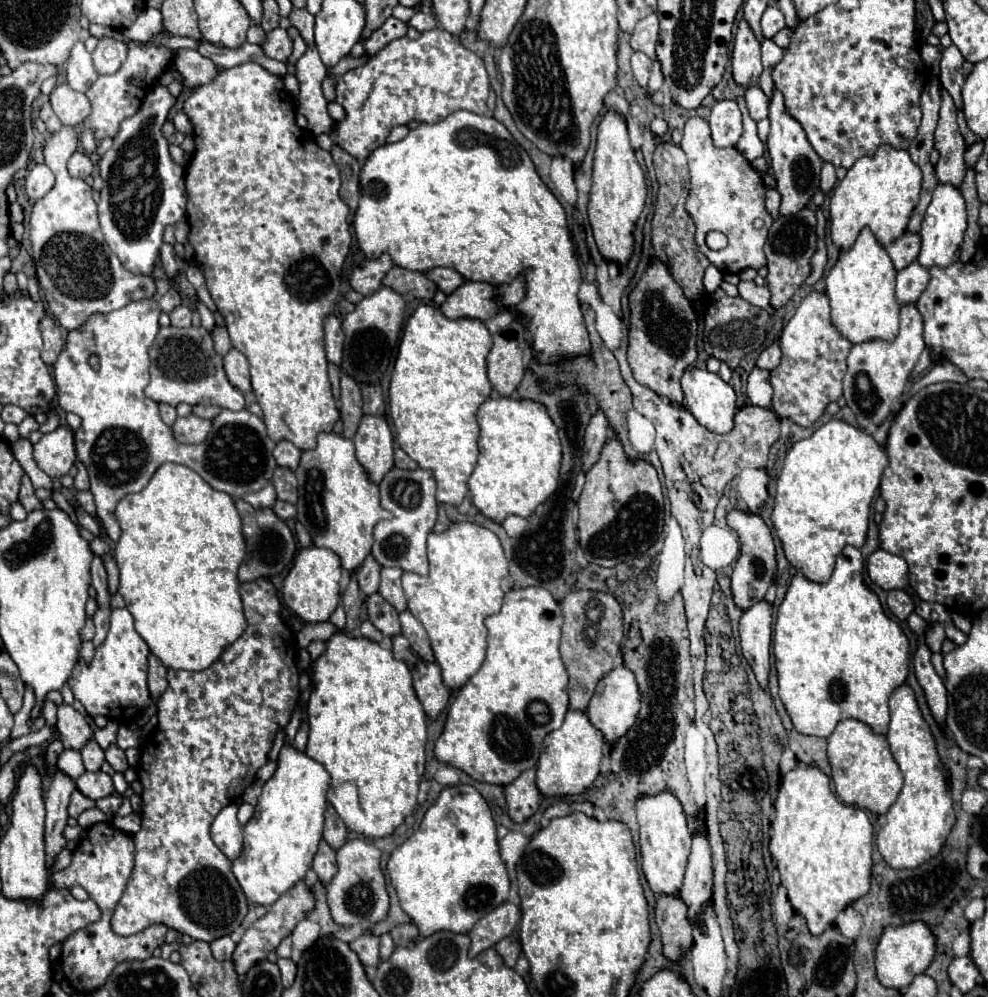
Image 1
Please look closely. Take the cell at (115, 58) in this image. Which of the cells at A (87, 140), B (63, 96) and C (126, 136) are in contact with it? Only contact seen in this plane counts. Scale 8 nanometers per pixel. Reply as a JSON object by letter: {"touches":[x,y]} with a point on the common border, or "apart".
{"A":"apart","B":"apart","C":"apart"}

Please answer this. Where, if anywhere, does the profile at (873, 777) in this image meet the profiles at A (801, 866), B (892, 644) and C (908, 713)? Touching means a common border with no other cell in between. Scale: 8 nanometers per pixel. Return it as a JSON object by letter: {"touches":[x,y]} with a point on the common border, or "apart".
{"A":{"touches":[843,800]},"B":{"touches":[861,721]},"C":{"touches":[899,769]}}

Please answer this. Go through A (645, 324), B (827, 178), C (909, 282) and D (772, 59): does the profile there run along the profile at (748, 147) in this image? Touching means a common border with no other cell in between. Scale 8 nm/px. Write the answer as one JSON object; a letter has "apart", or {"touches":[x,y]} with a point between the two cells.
{"A":"apart","B":"apart","C":"apart","D":"apart"}

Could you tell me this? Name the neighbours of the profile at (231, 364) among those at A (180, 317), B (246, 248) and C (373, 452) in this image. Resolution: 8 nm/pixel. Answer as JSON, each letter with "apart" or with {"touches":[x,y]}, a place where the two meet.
{"A":"apart","B":{"touches":[248,364]},"C":"apart"}

